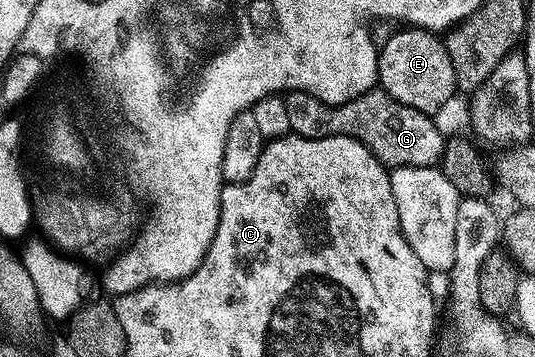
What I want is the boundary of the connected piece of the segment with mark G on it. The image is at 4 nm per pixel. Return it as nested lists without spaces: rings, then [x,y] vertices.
[[[376,86],[370,92],[361,94],[344,104],[326,104],[308,92],[289,92],[283,96],[285,111],[289,117],[291,132],[305,138],[325,138],[326,136],[348,136],[361,142],[388,169],[393,168],[429,168],[438,165],[443,159],[445,136],[439,133],[439,128],[432,117],[424,112],[413,110],[401,102],[397,102],[382,88]]]

